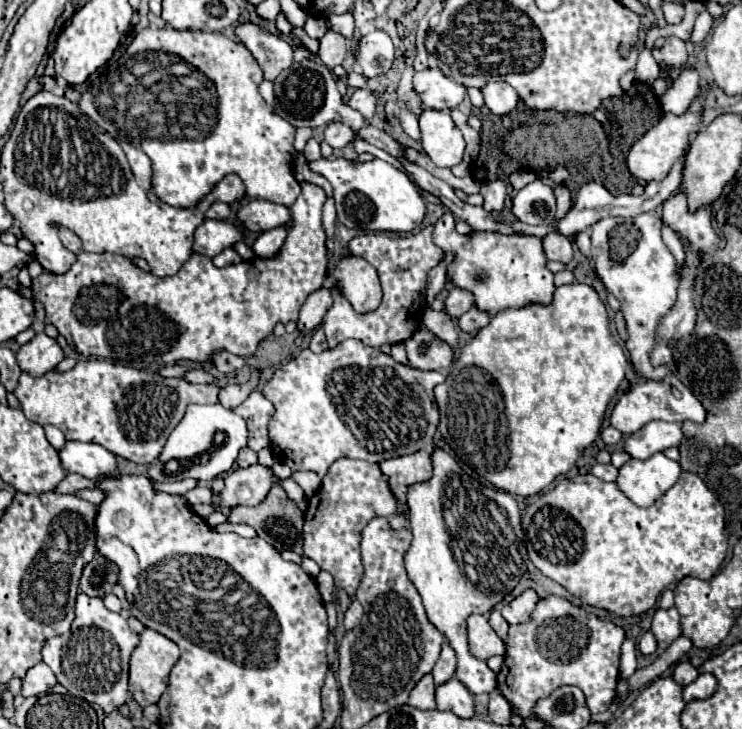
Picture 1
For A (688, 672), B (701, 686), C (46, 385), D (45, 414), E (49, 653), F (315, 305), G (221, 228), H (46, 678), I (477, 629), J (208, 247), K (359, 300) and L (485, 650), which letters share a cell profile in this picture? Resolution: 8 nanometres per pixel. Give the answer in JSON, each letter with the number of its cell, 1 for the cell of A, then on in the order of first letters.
{"A":1,"B":2,"C":3,"D":3,"E":4,"F":5,"G":6,"H":7,"I":8,"J":6,"K":9,"L":8}

